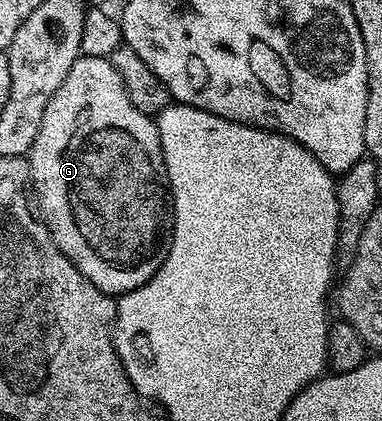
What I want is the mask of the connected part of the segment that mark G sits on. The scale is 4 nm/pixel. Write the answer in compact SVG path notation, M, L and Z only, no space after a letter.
M86 57L76 58L74 67L62 79L62 87L54 91L50 103L46 103L46 111L42 115L42 127L38 127L38 135L34 139L32 148L27 154L28 166L32 169L31 192L38 202L38 213L44 225L48 229L49 235L54 239L58 251L94 283L104 293L119 295L129 293L142 283L146 283L158 271L158 267L164 262L164 257L168 253L168 242L170 240L170 194L168 191L168 176L164 166L164 156L160 146L160 136L156 130L156 122L153 118L146 116L126 95L126 87L122 87L122 79L118 79L118 71L114 71L111 60L107 57Z

